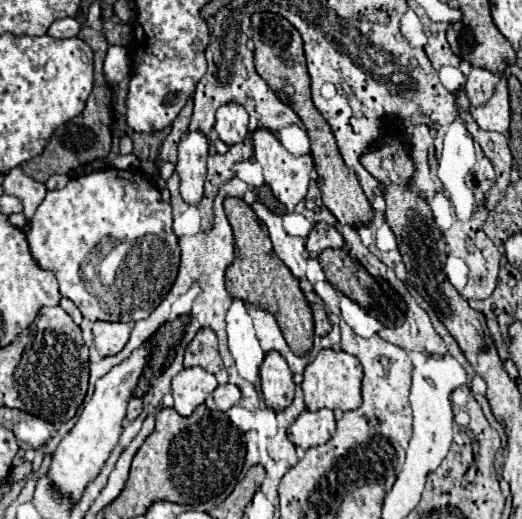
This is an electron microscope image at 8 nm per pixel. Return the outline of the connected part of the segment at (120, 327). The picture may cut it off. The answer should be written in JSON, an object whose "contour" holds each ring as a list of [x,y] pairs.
{"contour":[[[96,321],[94,329],[92,329],[94,347],[98,349],[98,353],[102,357],[116,355],[128,343],[130,331],[132,331],[132,323],[104,323],[104,321]]]}

